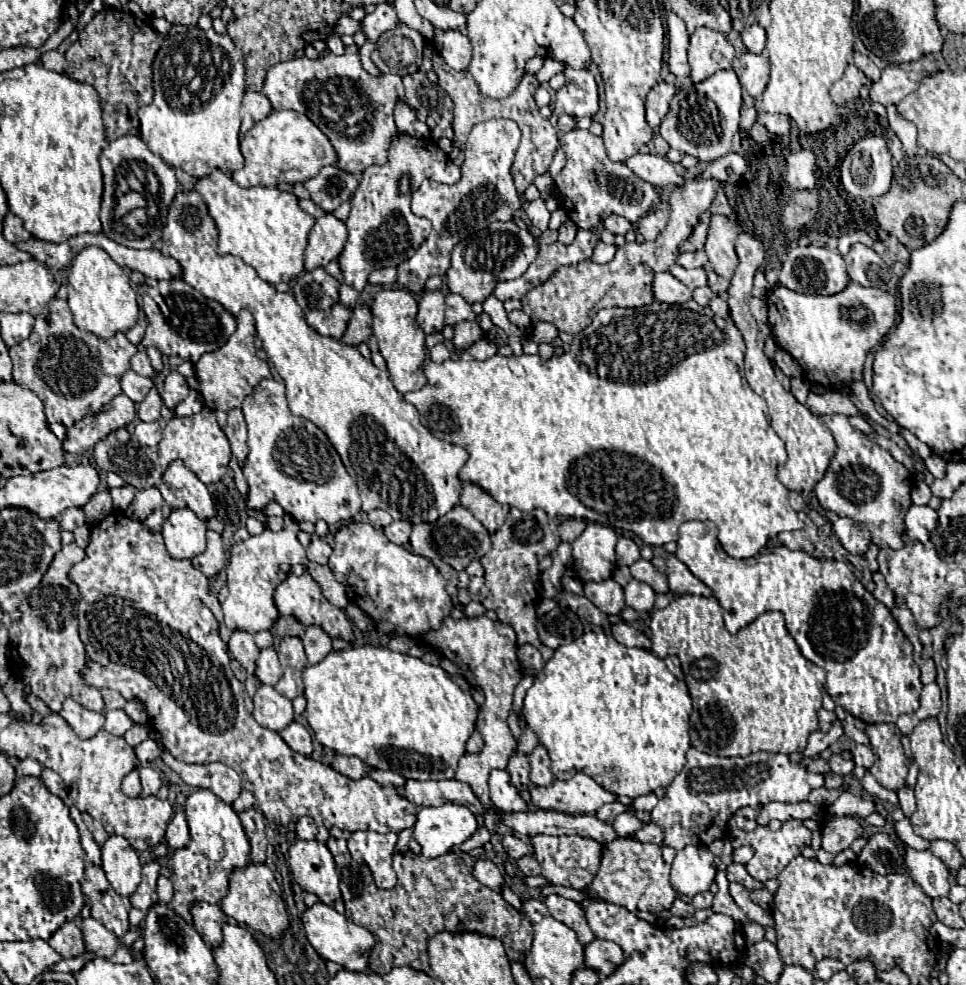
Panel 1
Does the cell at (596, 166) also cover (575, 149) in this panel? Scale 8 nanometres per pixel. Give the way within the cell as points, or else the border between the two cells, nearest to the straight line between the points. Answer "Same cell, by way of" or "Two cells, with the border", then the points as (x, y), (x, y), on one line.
Same cell, by way of (587, 157)

